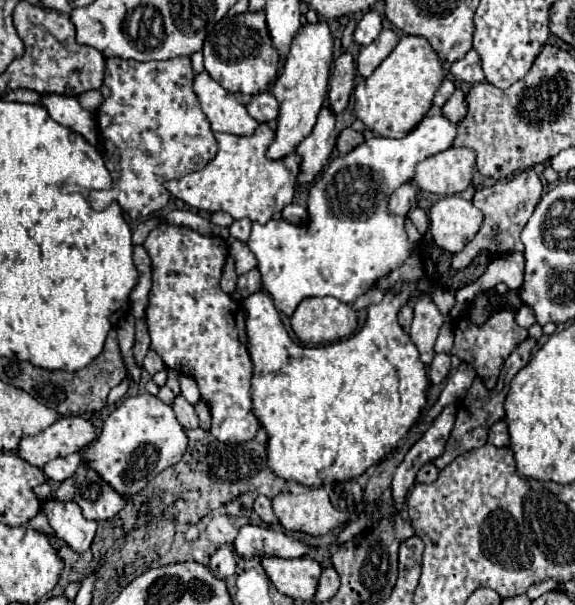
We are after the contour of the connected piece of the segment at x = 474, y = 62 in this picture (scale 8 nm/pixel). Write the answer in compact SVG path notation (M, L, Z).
M471 49L465 59L451 63L451 75L455 81L465 81L465 83L479 83L485 81L483 69L481 69L481 59L475 49Z

